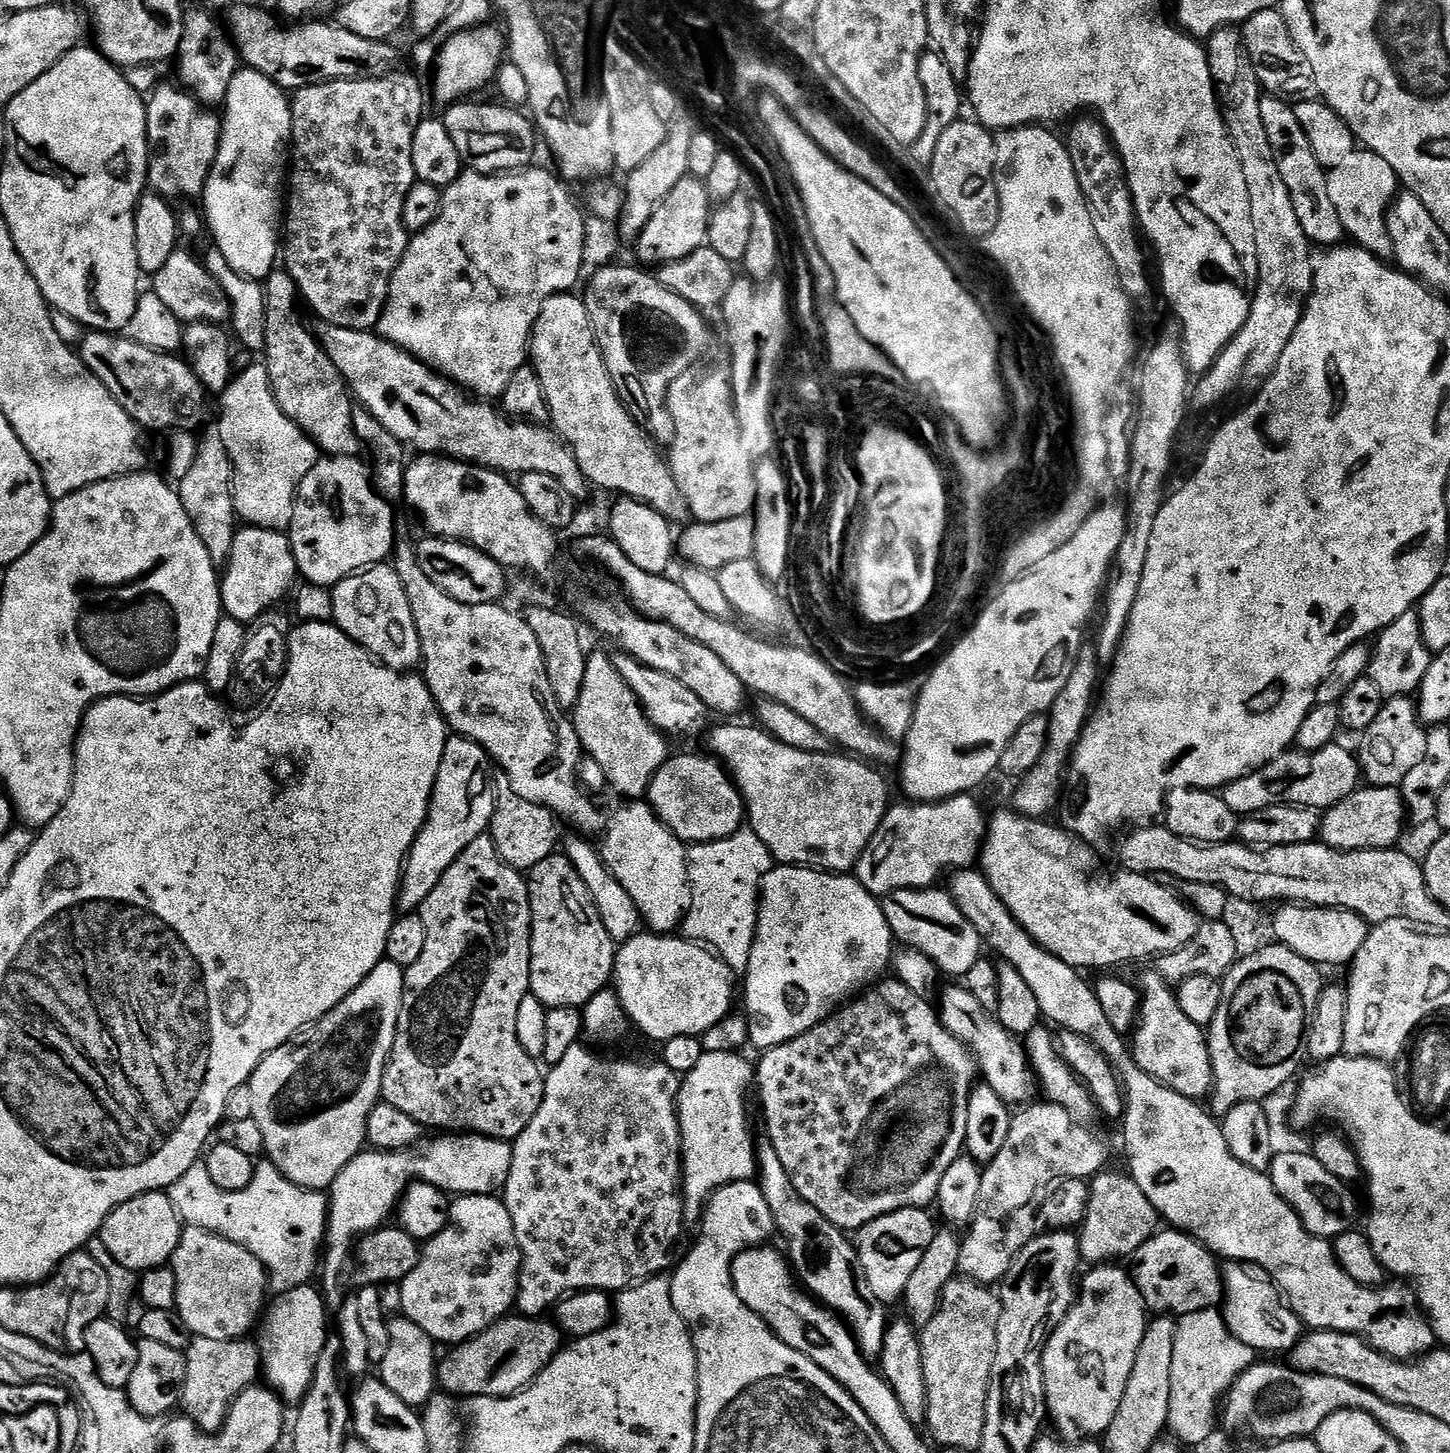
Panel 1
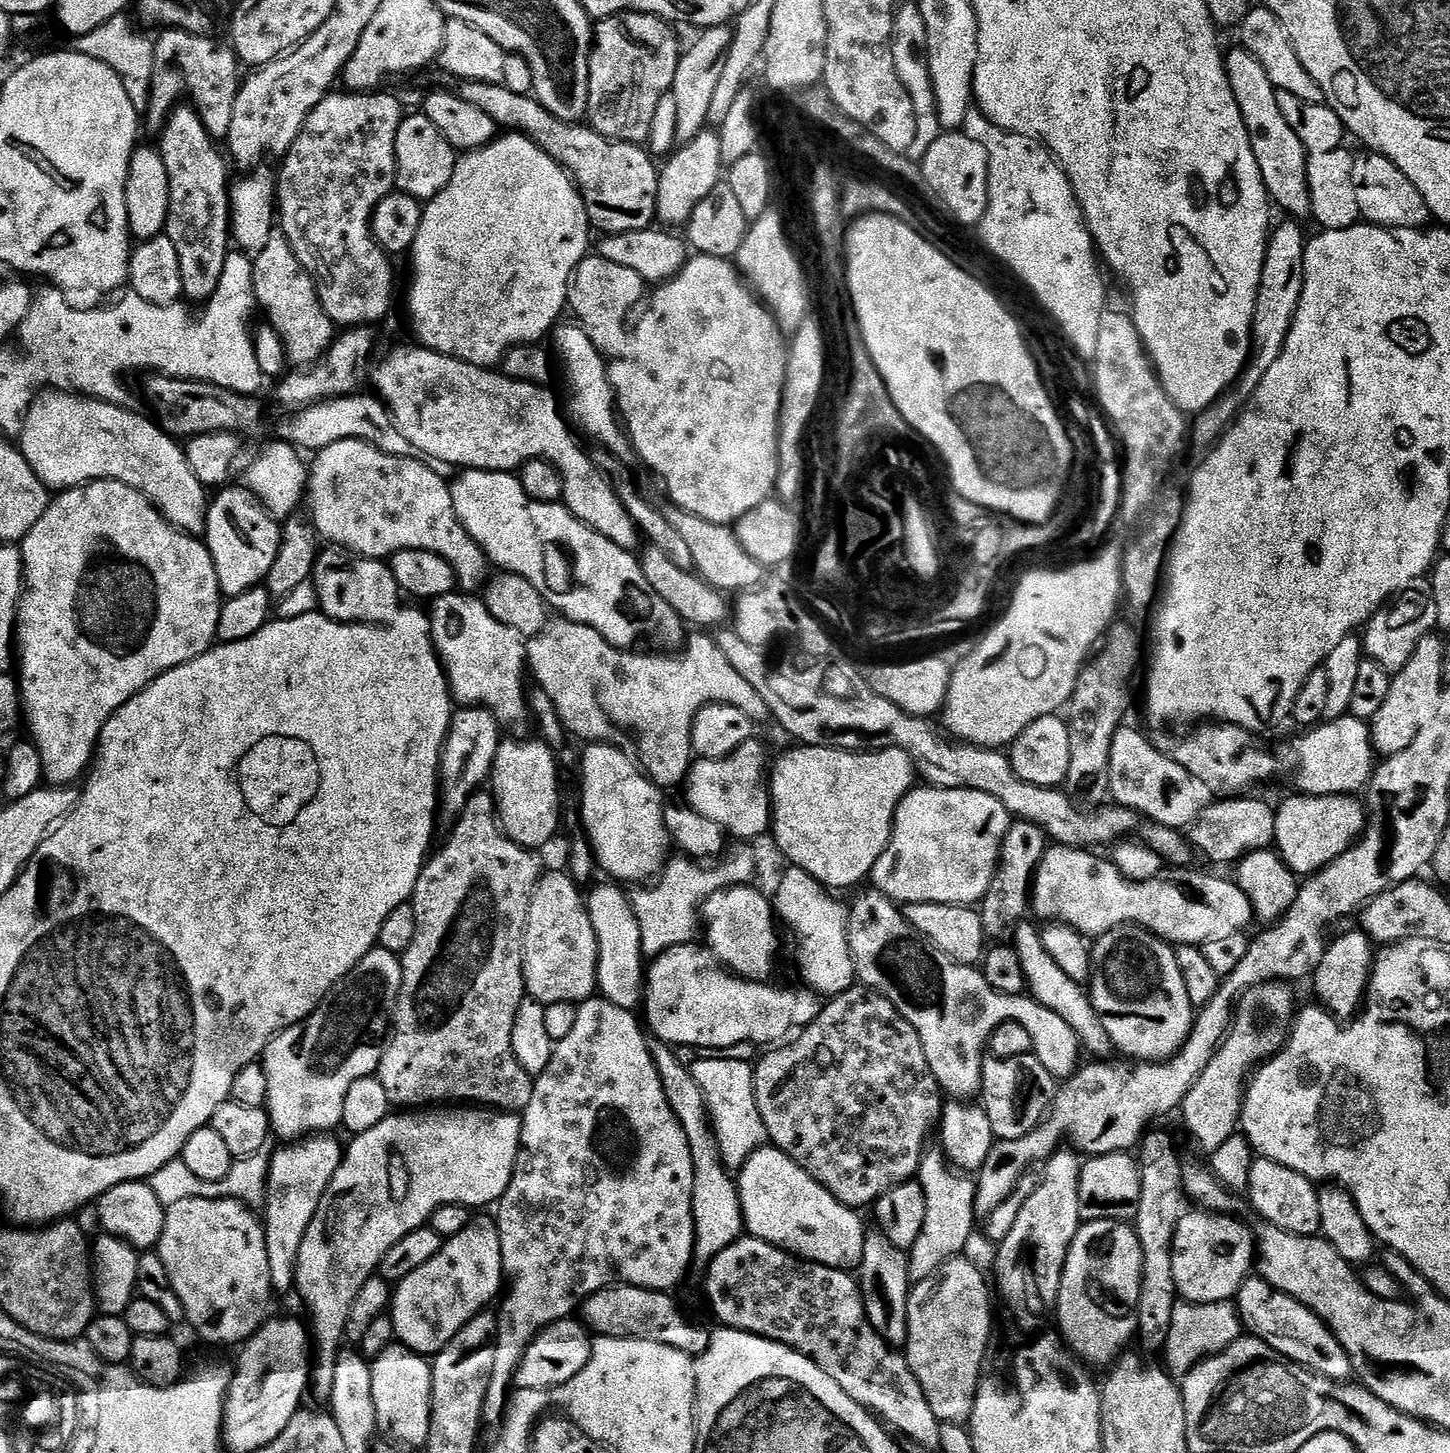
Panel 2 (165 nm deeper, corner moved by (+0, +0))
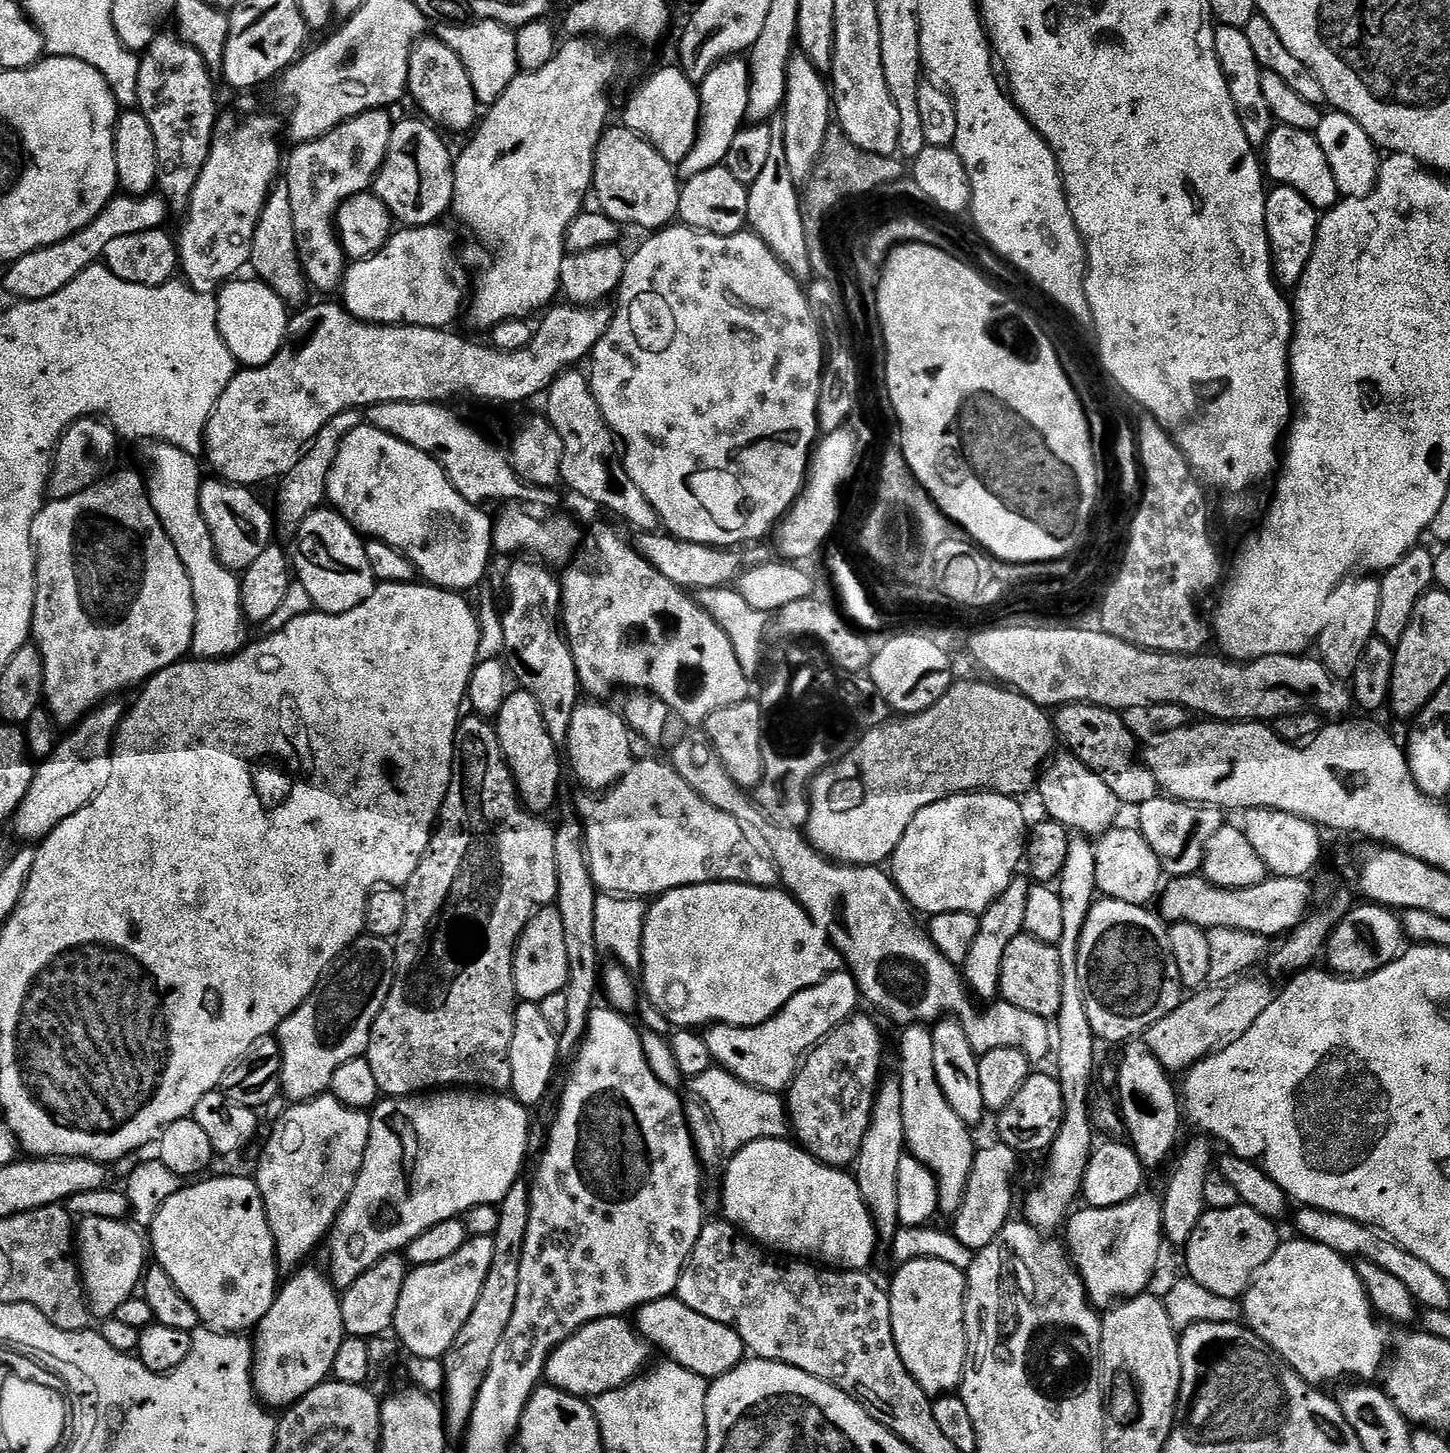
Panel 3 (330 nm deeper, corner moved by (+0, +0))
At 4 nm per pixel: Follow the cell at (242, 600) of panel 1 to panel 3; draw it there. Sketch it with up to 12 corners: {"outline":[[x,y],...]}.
{"outline":[[205,479],[200,513],[233,574],[269,547],[274,516],[244,486]]}

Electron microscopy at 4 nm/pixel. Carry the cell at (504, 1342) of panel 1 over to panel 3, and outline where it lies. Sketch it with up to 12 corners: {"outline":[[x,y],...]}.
{"outline":[[624,1316],[579,1328],[548,1355],[543,1379],[598,1397],[649,1367]]}

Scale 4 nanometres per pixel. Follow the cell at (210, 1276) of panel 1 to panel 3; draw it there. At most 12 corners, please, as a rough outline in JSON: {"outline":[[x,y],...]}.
{"outline":[[255,1179],[181,1187],[150,1252],[211,1332],[278,1291]]}

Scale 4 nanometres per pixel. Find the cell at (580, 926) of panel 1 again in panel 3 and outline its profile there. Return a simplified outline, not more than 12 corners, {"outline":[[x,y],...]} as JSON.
{"outline":[[541,908],[516,944],[517,997],[539,1004],[568,984],[560,911]]}

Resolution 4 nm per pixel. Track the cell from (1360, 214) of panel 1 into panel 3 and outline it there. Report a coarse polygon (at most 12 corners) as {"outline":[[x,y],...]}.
{"outline":[[1273,127],[1262,149],[1269,181],[1317,210],[1342,199],[1309,131]]}

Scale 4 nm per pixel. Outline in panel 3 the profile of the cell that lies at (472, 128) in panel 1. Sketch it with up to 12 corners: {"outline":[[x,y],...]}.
{"outline":[[421,39],[407,95],[445,133],[471,133],[478,101],[454,50]]}

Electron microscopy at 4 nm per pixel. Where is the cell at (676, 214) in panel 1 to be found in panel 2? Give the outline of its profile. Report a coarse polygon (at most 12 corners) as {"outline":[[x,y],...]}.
{"outline":[[700,132],[659,169],[661,225],[687,225],[722,180],[720,137]]}

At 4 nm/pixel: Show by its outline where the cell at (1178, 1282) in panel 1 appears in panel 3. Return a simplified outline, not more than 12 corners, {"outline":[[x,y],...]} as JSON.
{"outline":[[1239,1202],[1205,1211],[1183,1249],[1187,1279],[1243,1297],[1282,1242]]}

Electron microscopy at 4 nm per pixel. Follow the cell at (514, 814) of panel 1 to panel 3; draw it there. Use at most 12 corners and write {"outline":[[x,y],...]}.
{"outline":[[509,691],[494,717],[516,795],[544,814],[560,792],[558,746],[534,698]]}

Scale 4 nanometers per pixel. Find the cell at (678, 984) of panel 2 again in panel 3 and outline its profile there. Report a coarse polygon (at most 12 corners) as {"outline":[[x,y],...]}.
{"outline":[[834,972],[753,1028],[713,1027],[719,1067],[783,1093],[804,1057],[857,1011]]}

